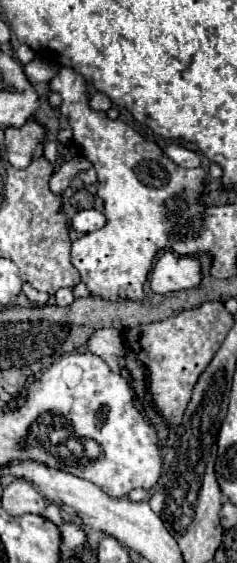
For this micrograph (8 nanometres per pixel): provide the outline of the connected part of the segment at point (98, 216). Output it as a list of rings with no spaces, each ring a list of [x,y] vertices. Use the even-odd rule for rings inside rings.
[[[90,208],[90,210],[80,210],[70,218],[70,228],[78,234],[86,234],[86,232],[94,232],[98,228],[102,228],[106,222],[104,214]]]

